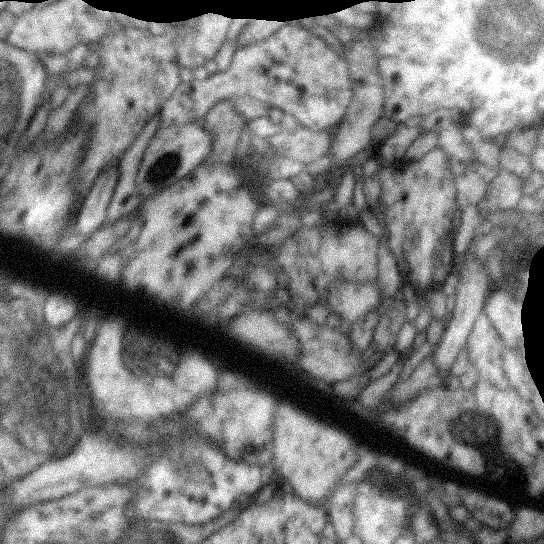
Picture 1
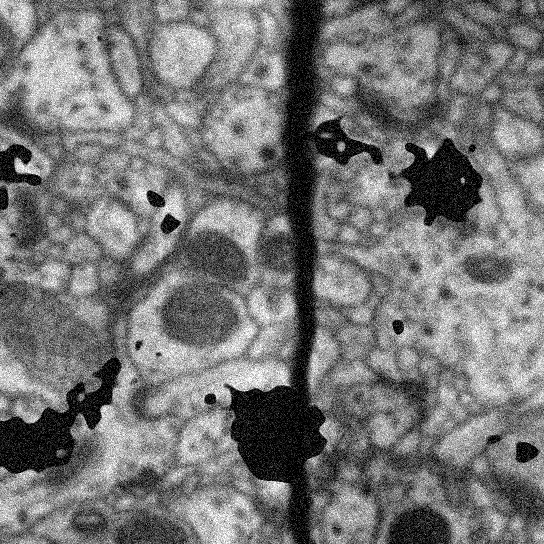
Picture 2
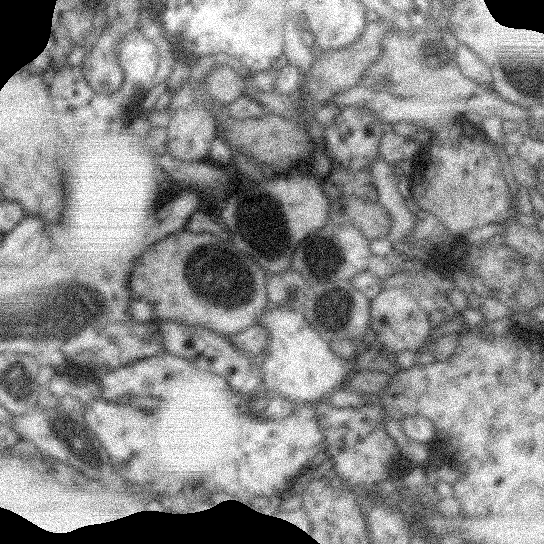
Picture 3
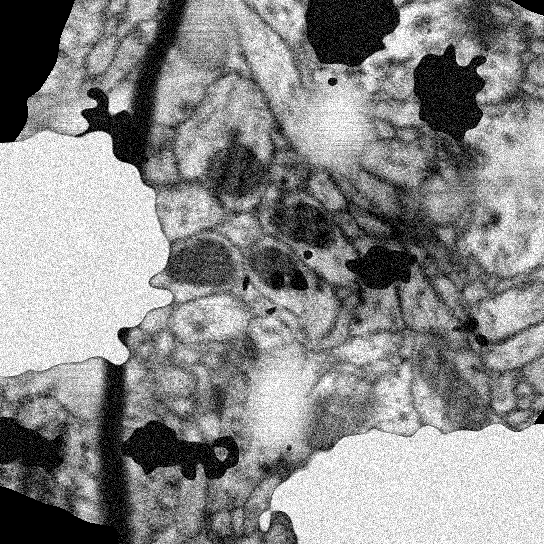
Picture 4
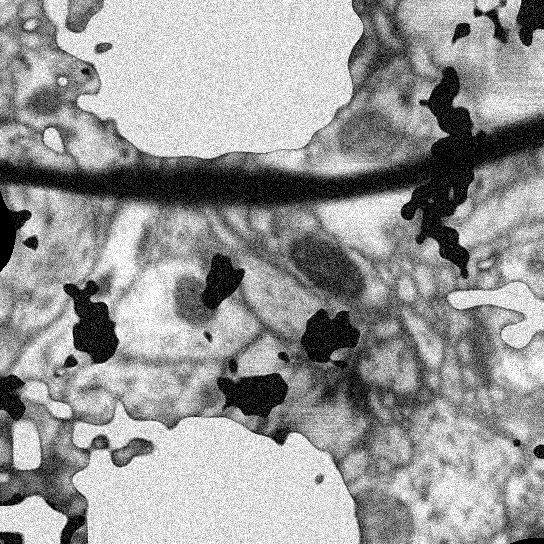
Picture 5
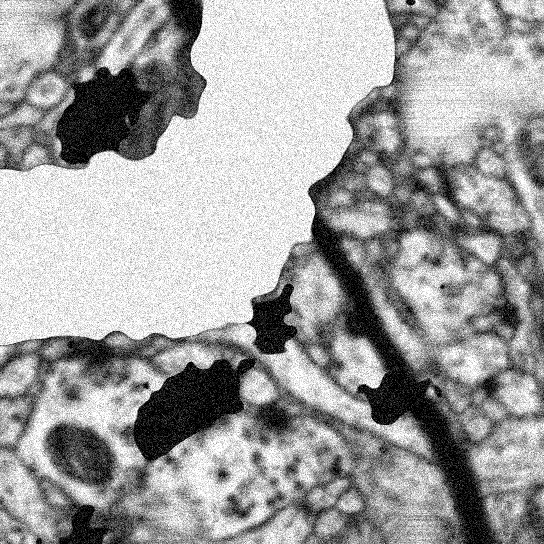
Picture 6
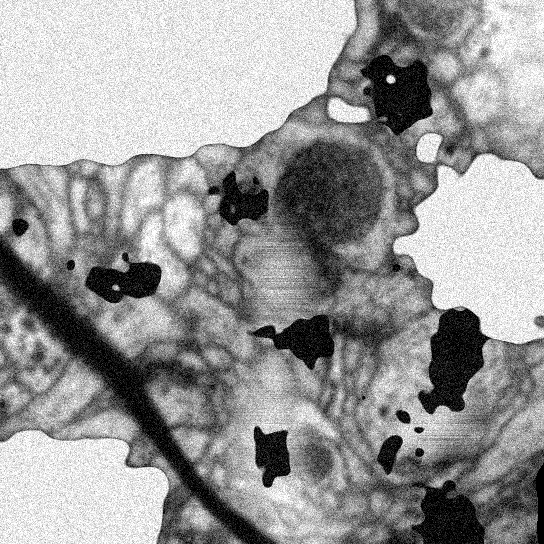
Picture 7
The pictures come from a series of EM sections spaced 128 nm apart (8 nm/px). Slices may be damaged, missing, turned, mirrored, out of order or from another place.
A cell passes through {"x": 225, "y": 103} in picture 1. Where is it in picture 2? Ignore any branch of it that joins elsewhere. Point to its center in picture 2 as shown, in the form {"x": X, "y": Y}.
{"x": 235, "y": 27}

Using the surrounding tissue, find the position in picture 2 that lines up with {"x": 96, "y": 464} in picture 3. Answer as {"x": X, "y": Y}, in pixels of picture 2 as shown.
{"x": 197, "y": 543}

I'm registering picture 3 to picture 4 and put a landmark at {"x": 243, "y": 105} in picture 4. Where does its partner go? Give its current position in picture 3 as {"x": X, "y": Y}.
{"x": 143, "y": 268}

